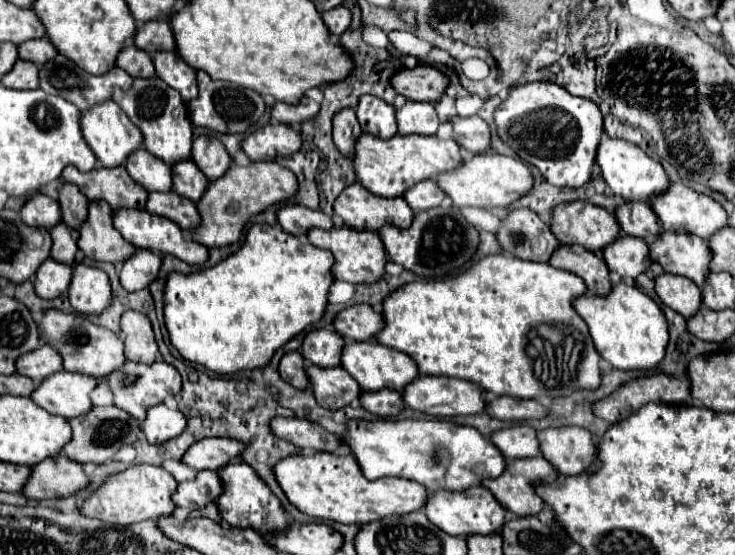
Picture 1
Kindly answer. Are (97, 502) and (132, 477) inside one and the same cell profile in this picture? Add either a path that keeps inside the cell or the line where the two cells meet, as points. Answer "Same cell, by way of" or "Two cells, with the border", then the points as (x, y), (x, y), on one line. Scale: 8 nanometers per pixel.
Same cell, by way of (95, 500)

